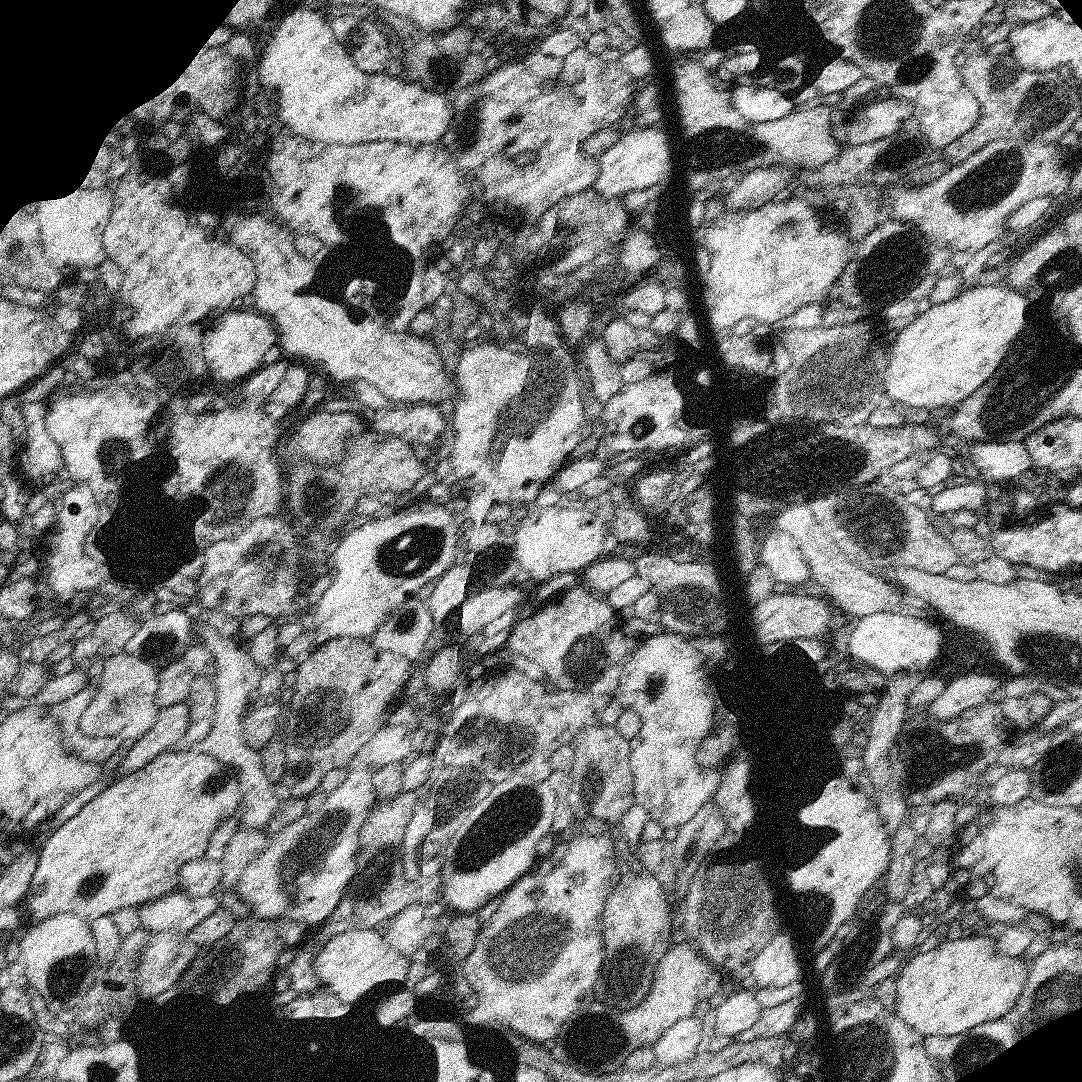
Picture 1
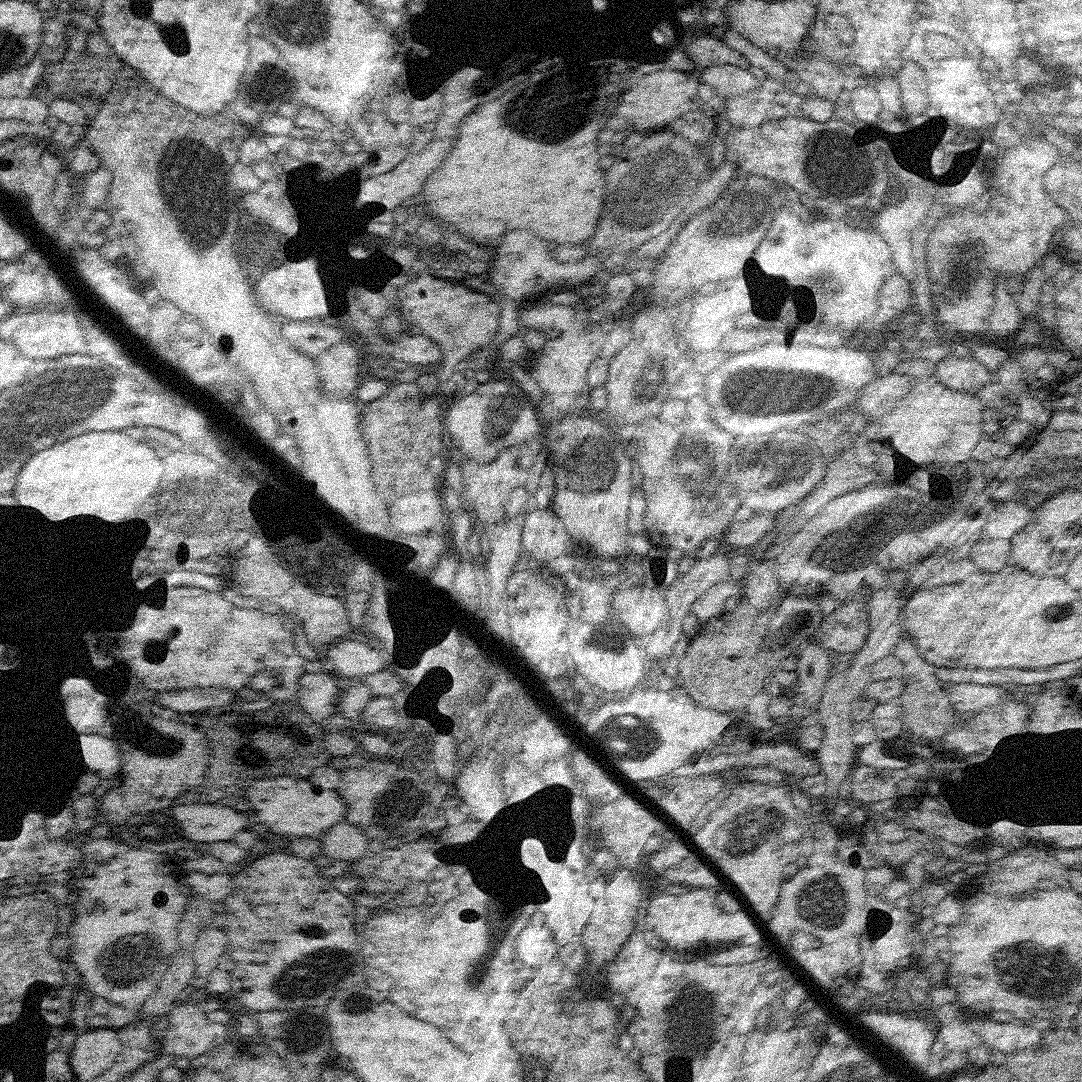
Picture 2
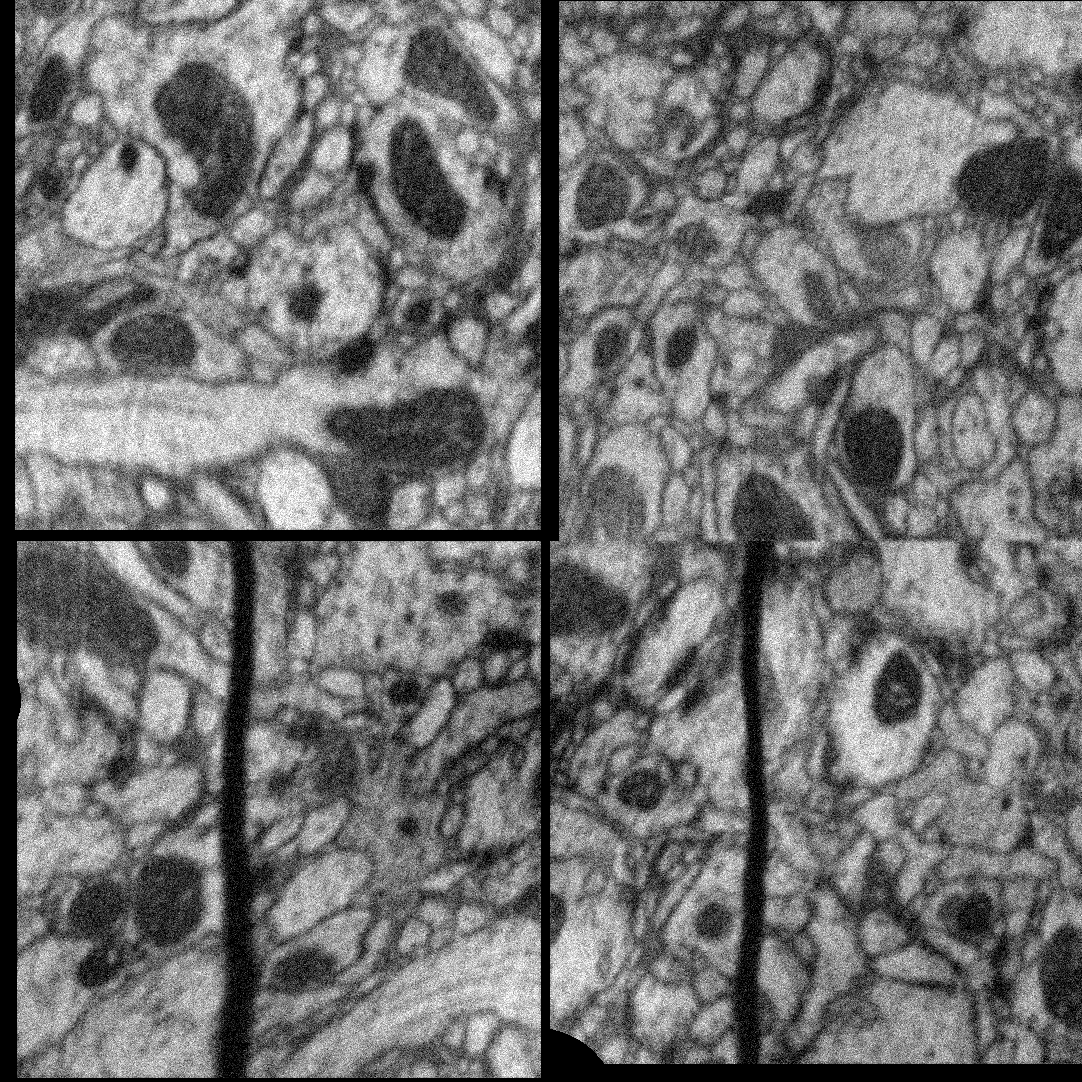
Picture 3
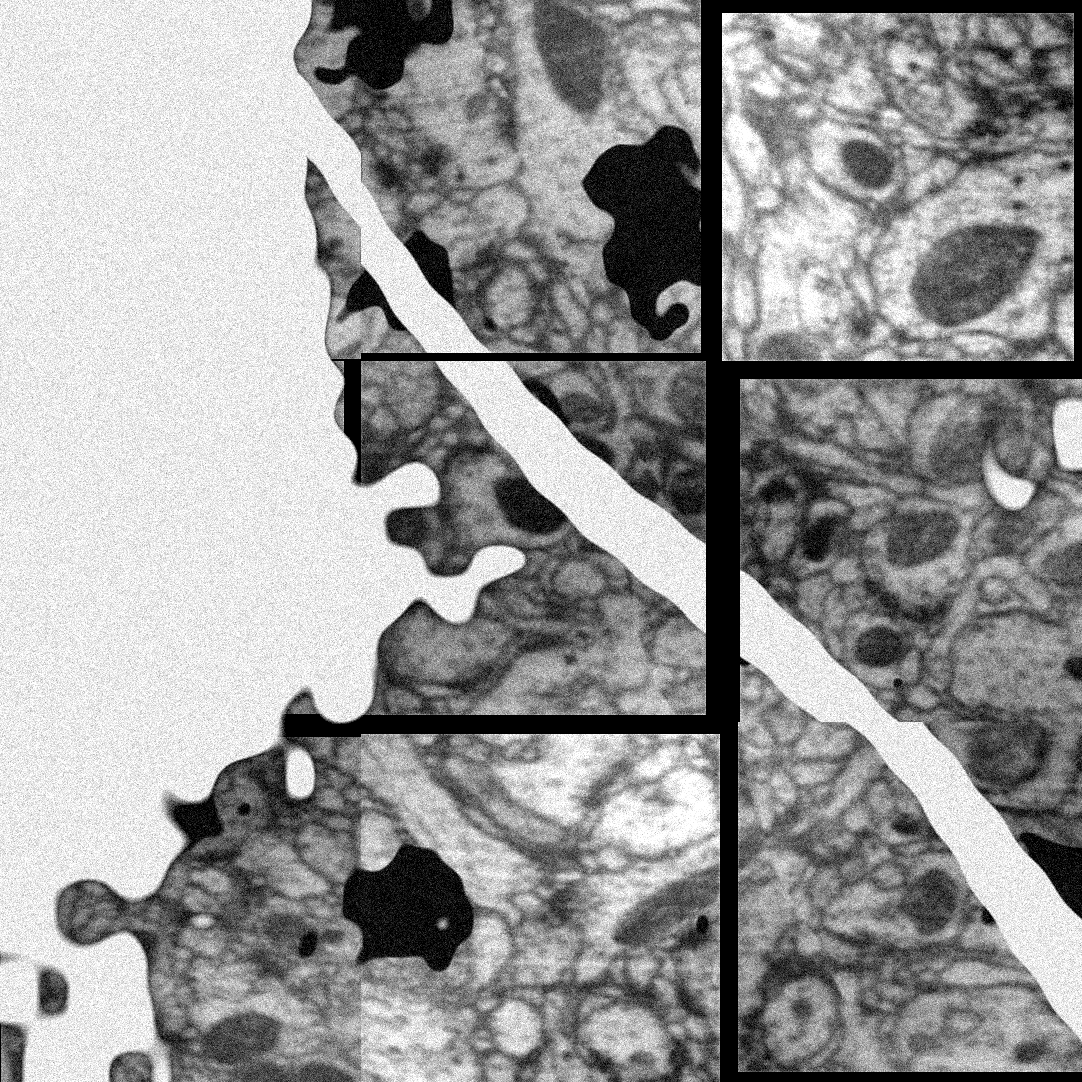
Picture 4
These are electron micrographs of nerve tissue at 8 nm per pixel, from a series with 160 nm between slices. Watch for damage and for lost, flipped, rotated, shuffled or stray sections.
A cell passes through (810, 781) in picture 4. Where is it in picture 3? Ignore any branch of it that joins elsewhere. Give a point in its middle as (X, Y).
(849, 874)

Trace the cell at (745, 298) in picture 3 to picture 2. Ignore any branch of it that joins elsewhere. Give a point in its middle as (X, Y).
(742, 339)

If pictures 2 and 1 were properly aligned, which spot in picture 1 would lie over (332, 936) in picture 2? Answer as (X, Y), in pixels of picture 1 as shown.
(485, 152)

